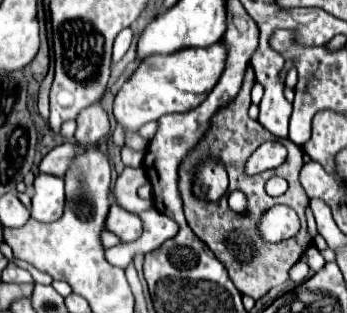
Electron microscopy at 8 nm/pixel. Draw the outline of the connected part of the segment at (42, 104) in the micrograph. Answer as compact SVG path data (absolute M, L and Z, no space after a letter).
M51 68L49 74L45 76L45 80L41 82L41 86L39 86L39 98L37 98L39 114L41 114L45 120L49 118L49 88L51 88L51 82L53 82L53 68Z

